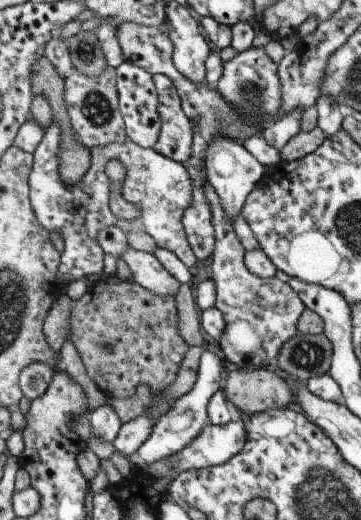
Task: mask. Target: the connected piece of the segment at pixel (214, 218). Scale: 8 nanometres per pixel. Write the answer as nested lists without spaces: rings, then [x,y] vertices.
[[[209,183],[203,184],[203,193],[214,233],[211,252],[211,279],[215,286],[214,307],[222,313],[225,322],[218,346],[224,354],[226,366],[243,371],[260,369],[261,366],[270,364],[284,342],[297,333],[296,323],[306,308],[288,283],[274,276],[259,279],[244,266],[243,256],[246,250],[229,223],[218,195]]]

